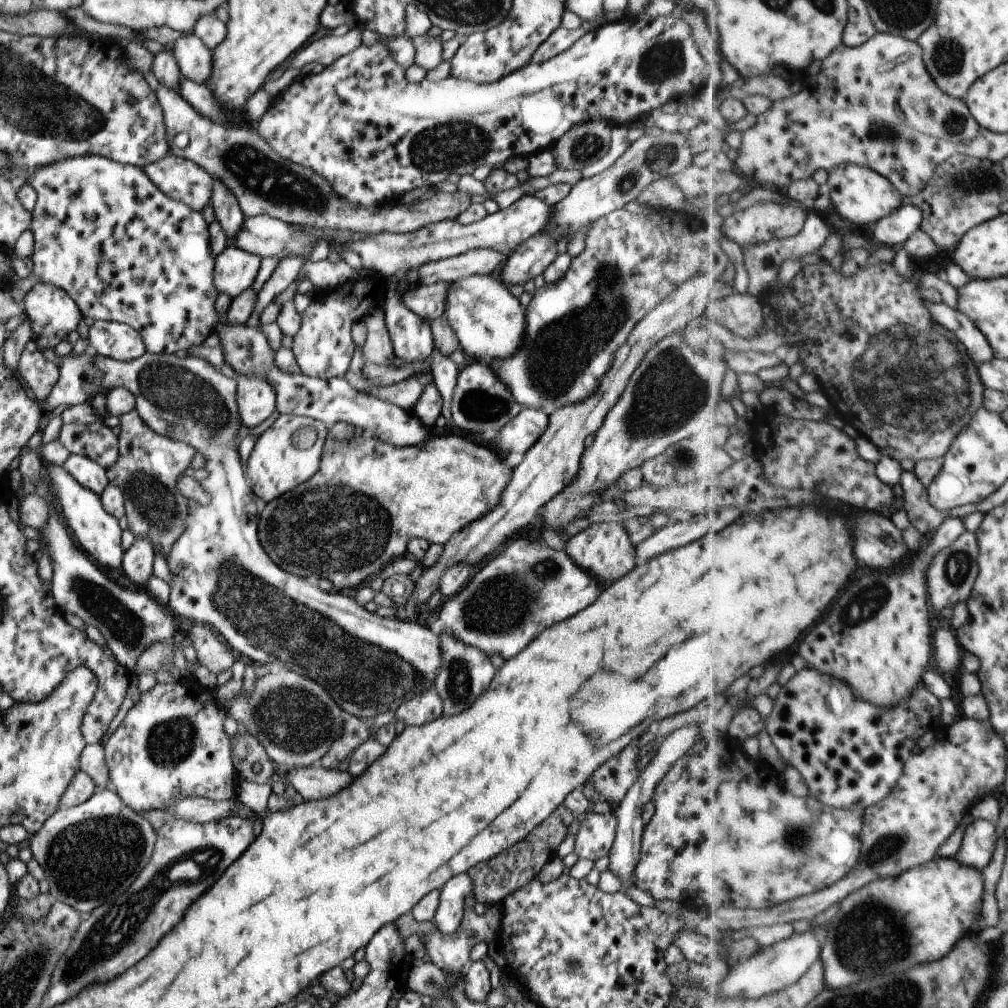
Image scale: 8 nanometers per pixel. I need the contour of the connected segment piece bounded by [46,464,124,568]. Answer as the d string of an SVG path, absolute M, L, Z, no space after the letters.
M48 465L46 469L49 471L50 478L49 488L53 493L54 499L58 500L58 506L62 509L62 514L66 519L70 530L74 532L81 550L93 559L94 562L102 566L110 568L120 568L124 551L121 546L122 531L119 521L108 514L102 507L102 502L98 494L94 494L92 490L88 490L86 486L79 484L64 470L63 466Z

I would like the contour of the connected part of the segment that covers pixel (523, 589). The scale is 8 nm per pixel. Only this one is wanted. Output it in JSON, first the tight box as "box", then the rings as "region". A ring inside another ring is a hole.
{"box":[439,536,605,661],"region":[[[515,536],[496,555],[474,569],[471,580],[460,592],[442,600],[439,619],[444,624],[444,632],[452,638],[482,650],[490,658],[500,654],[506,661],[526,649],[538,634],[556,622],[562,622],[590,606],[604,589],[605,585],[596,582],[596,578],[578,566],[565,550],[554,550],[539,537],[528,540]]]}

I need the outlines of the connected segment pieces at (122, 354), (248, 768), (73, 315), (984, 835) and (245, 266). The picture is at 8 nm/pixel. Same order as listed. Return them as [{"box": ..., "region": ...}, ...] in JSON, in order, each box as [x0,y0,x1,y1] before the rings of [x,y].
[{"box":[89,321,147,361],"region":[[[95,321],[89,328],[89,345],[91,351],[116,361],[132,361],[147,352],[132,326],[115,321]]]},{"box":[232,731,274,784],"region":[[[247,731],[233,740],[232,759],[239,781],[256,782],[256,784],[268,784],[274,773],[274,766],[256,738]]]},{"box":[22,283,83,351],"region":[[[38,283],[30,292],[24,296],[22,302],[25,316],[30,318],[30,328],[32,328],[31,341],[36,347],[43,351],[45,348],[54,349],[57,344],[64,341],[67,336],[77,330],[78,324],[83,320],[78,306],[74,300],[58,286],[54,284]]]},{"box":[956,822,1000,870],"region":[[[974,822],[968,826],[967,830],[966,840],[956,858],[964,862],[966,866],[984,870],[990,866],[998,850],[1000,836],[996,832],[996,826],[992,822]]]},{"box":[212,246,263,301],"region":[[[228,246],[214,264],[212,282],[216,294],[226,294],[232,301],[253,286],[263,258],[240,248]]]}]

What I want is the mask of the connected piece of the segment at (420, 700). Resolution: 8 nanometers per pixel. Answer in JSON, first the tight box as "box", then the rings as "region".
{"box":[395,686,443,726],"region":[[[435,686],[426,692],[420,692],[404,702],[395,714],[395,720],[404,722],[404,726],[424,725],[436,718],[440,718],[443,714],[442,698]]]}

